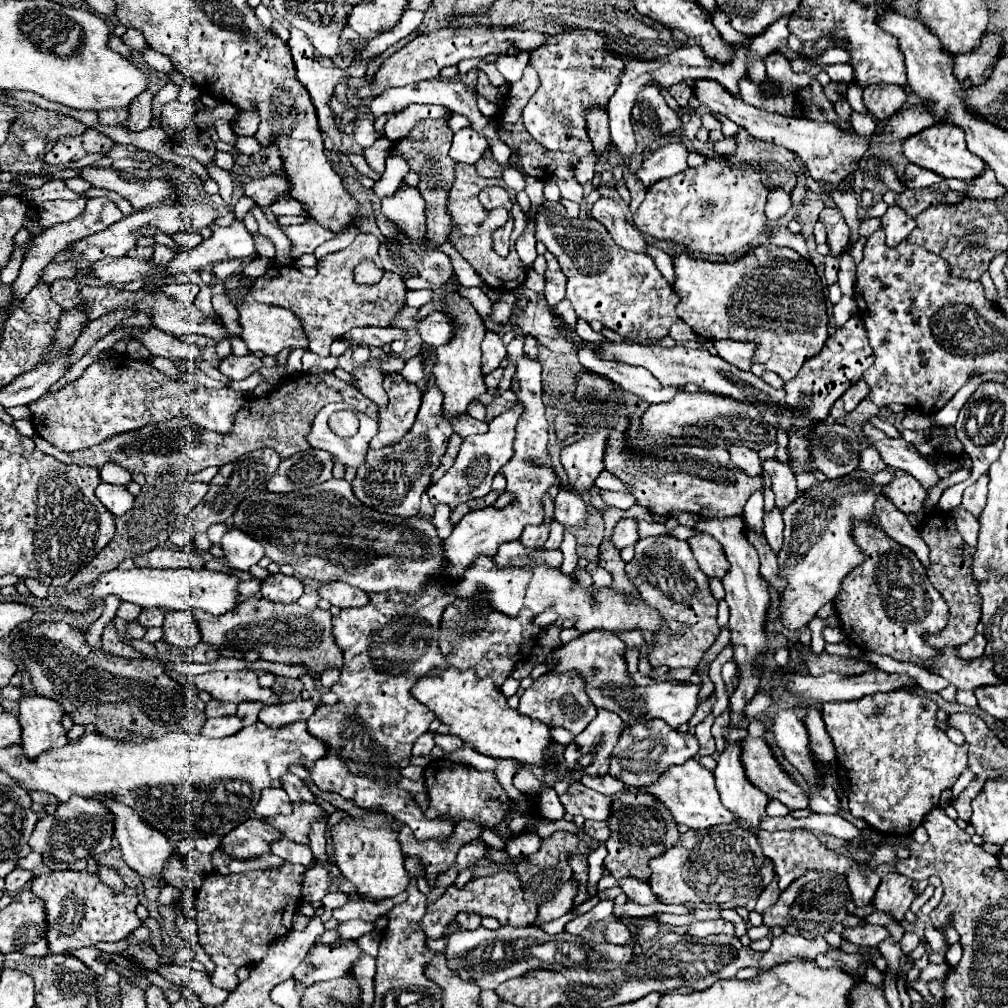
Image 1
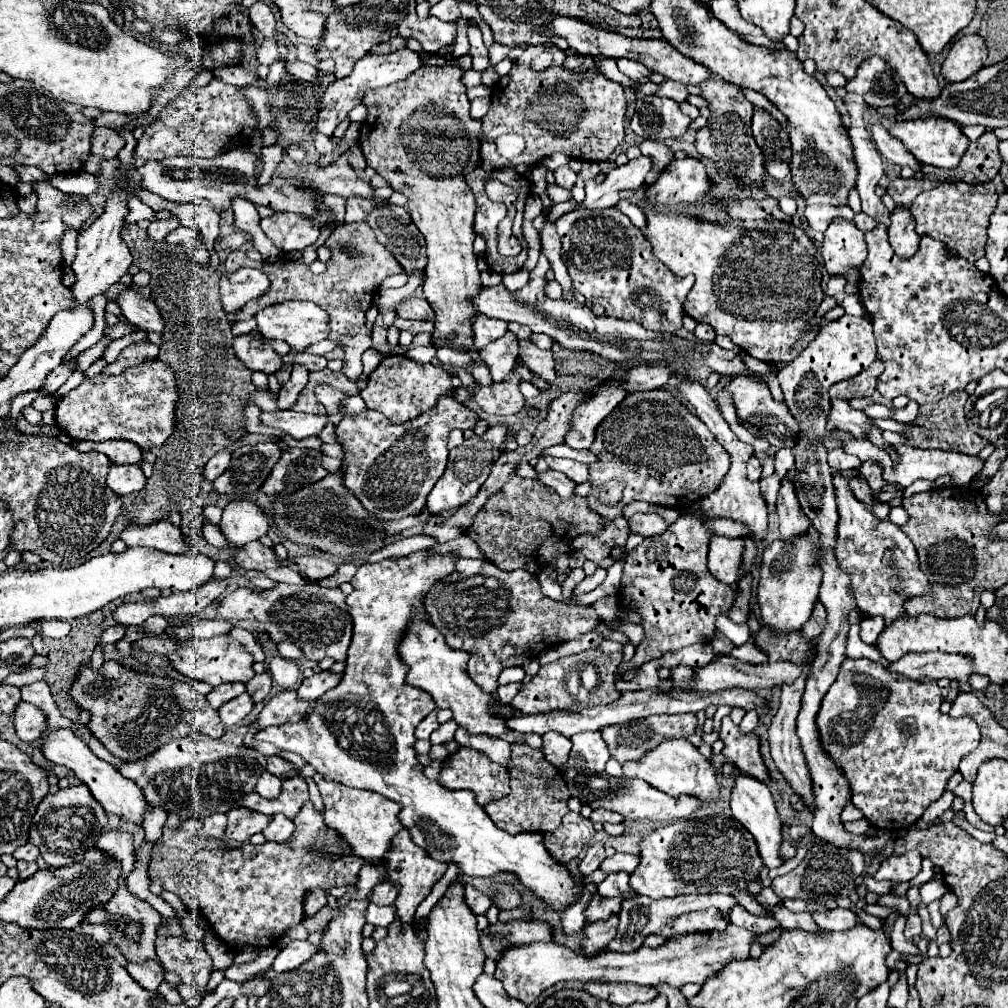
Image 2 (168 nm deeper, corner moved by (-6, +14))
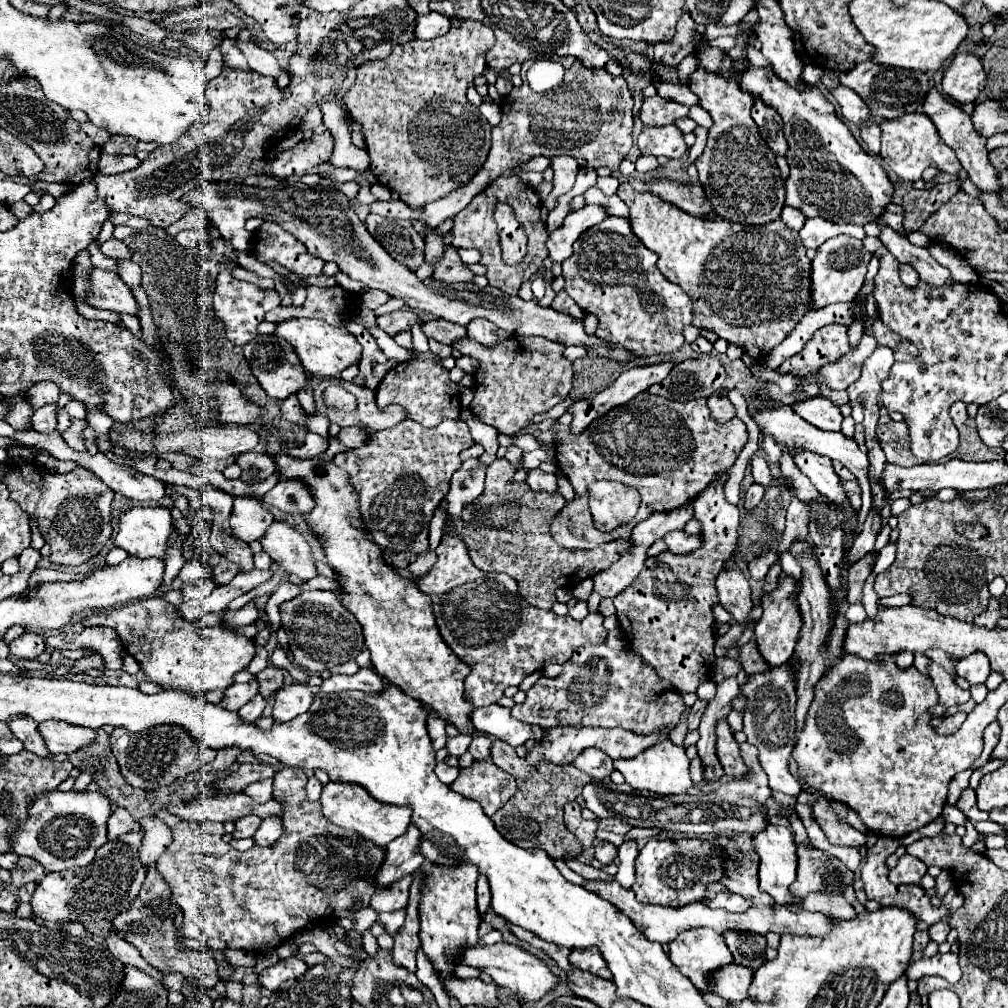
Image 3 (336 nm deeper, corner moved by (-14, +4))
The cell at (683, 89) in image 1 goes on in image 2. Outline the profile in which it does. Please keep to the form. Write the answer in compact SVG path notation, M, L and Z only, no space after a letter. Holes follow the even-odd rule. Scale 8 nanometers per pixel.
M662 80L658 90L654 92L656 96L662 96L662 98L672 98L674 102L684 102L688 92L686 92L686 86L680 84L680 82L670 82L670 80Z

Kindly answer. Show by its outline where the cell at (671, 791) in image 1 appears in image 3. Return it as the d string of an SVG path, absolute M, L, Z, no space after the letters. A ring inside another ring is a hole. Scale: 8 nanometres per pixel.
M664 740L656 744L654 748L648 748L640 756L632 760L616 760L614 768L622 772L626 782L636 790L648 790L656 796L670 796L670 794L686 794L694 786L690 778L690 758L686 756L684 746L676 746L670 740Z

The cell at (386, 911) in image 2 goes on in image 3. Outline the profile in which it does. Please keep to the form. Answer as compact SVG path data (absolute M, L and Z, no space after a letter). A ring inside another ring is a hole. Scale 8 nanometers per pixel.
M398 910L398 912L382 912L382 914L378 914L378 922L384 926L386 934L394 936L394 932L398 932L398 928L402 928L404 916L406 916L404 910Z

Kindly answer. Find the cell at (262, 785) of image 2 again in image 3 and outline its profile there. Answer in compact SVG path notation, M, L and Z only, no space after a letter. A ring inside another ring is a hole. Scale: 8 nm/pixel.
M268 778L268 780L260 780L260 782L254 782L250 786L244 788L244 794L248 794L250 798L254 798L256 802L266 802L266 800L272 800L272 790L274 790L274 782Z

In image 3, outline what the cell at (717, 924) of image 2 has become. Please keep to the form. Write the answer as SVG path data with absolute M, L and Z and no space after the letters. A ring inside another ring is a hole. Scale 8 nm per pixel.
M694 928L680 932L676 940L670 942L670 960L700 992L706 992L708 974L730 964L732 954L726 948L722 934L716 934L710 928Z

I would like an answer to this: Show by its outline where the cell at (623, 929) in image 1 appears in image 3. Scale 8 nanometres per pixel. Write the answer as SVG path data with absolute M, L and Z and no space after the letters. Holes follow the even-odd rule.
M586 948L586 950L574 950L570 954L570 962L580 968L580 970L588 970L596 976L602 976L602 978L610 978L610 968L606 970L606 960L602 960L602 954L598 952L598 948Z

